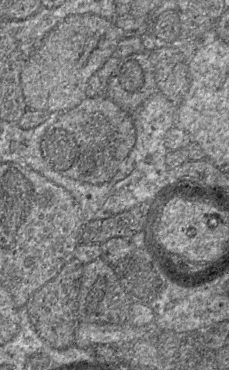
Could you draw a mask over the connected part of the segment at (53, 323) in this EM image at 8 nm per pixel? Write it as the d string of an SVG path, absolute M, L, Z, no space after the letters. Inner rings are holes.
M76 258L68 261L52 280L38 289L29 298L26 307L31 323L38 335L51 347L65 349L74 344L78 321L78 294L83 264Z

